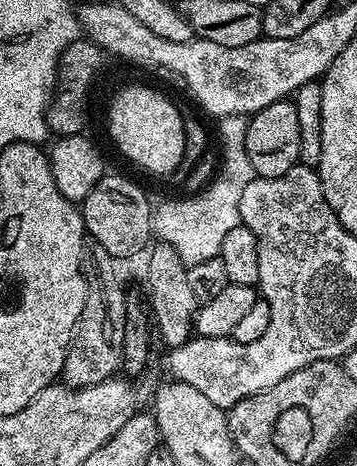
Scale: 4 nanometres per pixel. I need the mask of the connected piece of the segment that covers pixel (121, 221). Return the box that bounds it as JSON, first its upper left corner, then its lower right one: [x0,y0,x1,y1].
[80,174,152,261]

